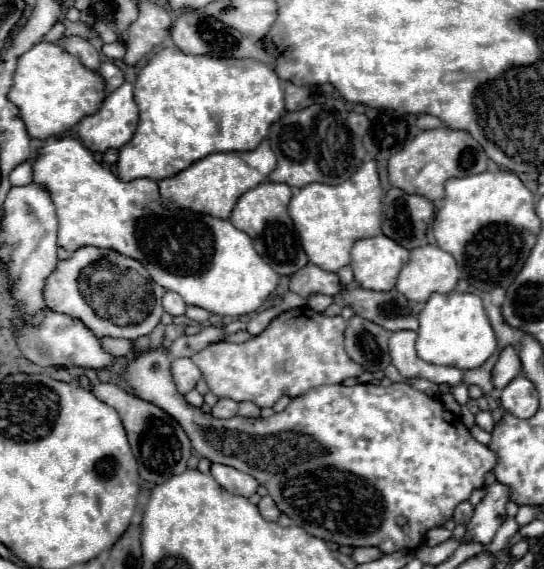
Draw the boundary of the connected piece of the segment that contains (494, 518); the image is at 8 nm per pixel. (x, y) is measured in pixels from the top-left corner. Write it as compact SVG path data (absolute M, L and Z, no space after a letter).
M494 482L492 486L486 488L484 500L474 508L474 514L472 514L470 522L466 524L466 530L474 542L486 546L494 538L496 530L506 520L508 494L510 494L510 490L498 482Z

